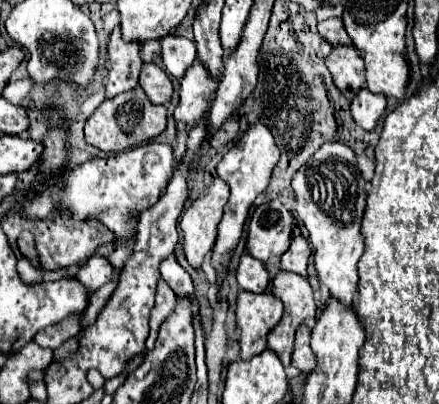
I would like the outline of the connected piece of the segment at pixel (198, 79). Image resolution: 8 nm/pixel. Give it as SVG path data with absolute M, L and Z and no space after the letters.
M197 59L189 69L185 71L185 77L181 79L181 99L175 109L175 121L183 125L197 125L201 121L201 113L209 107L213 101L213 95L217 91L217 81L209 77L209 69L201 65Z

